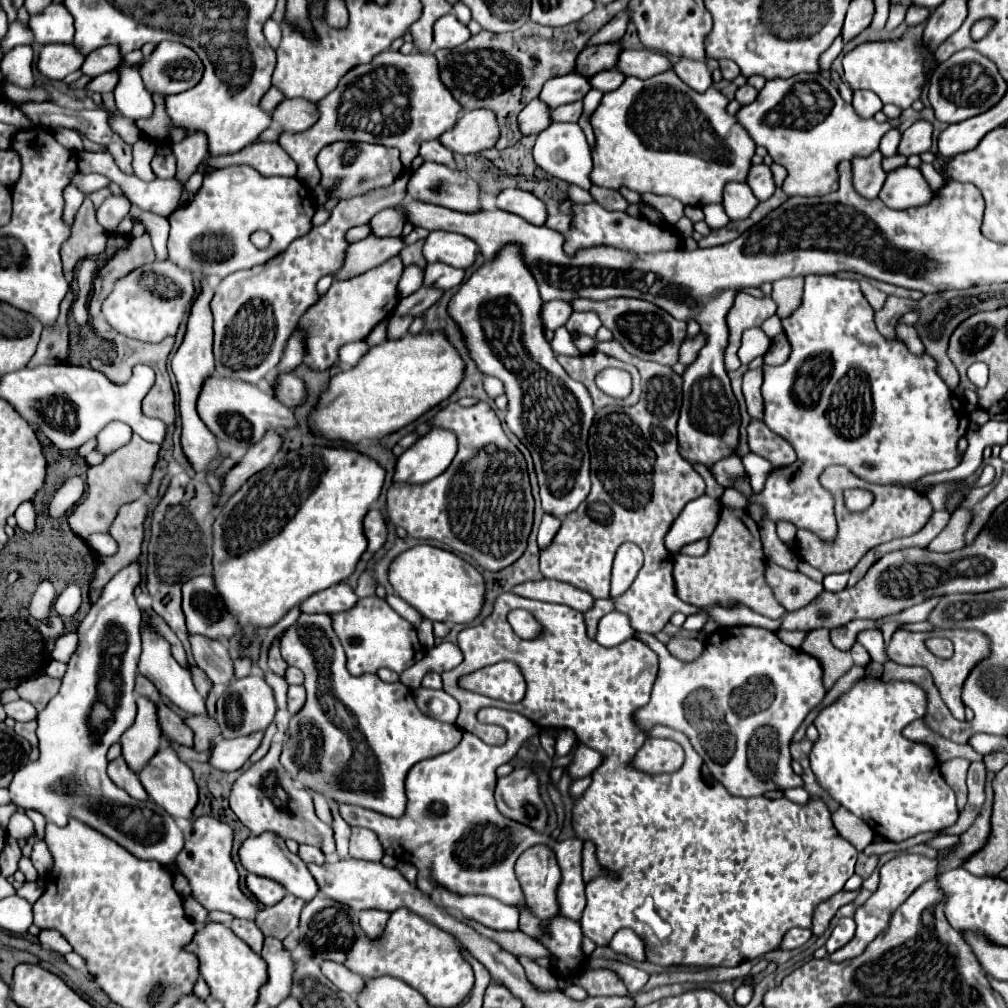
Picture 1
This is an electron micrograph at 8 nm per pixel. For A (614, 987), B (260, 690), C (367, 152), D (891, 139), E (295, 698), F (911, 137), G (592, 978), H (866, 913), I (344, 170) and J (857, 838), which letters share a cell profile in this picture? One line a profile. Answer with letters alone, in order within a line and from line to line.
A G
B
C I
D
E
F
H
J

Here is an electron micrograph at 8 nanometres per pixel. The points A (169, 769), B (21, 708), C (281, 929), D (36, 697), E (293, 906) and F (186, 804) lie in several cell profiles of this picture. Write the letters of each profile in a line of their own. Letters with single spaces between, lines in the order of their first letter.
A F
B
C E
D

